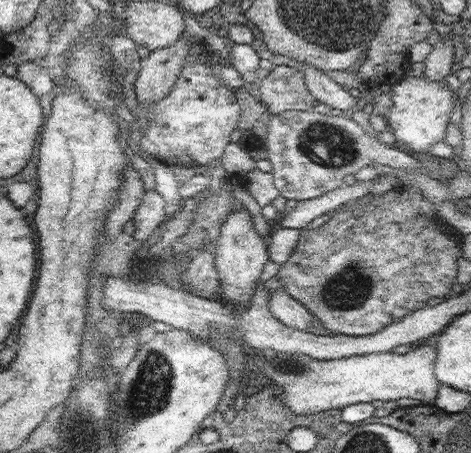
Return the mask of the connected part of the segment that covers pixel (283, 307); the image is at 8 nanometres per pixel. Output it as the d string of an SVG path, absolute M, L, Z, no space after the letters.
M284 292L271 295L269 305L276 318L294 329L309 331L311 323L316 320L316 316L310 310Z

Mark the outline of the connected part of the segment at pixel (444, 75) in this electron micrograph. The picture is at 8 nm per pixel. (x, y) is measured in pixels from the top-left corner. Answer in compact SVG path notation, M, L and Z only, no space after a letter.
M442 36L440 42L433 46L432 52L423 62L424 76L429 82L444 83L451 74L454 63L455 45L447 36Z

